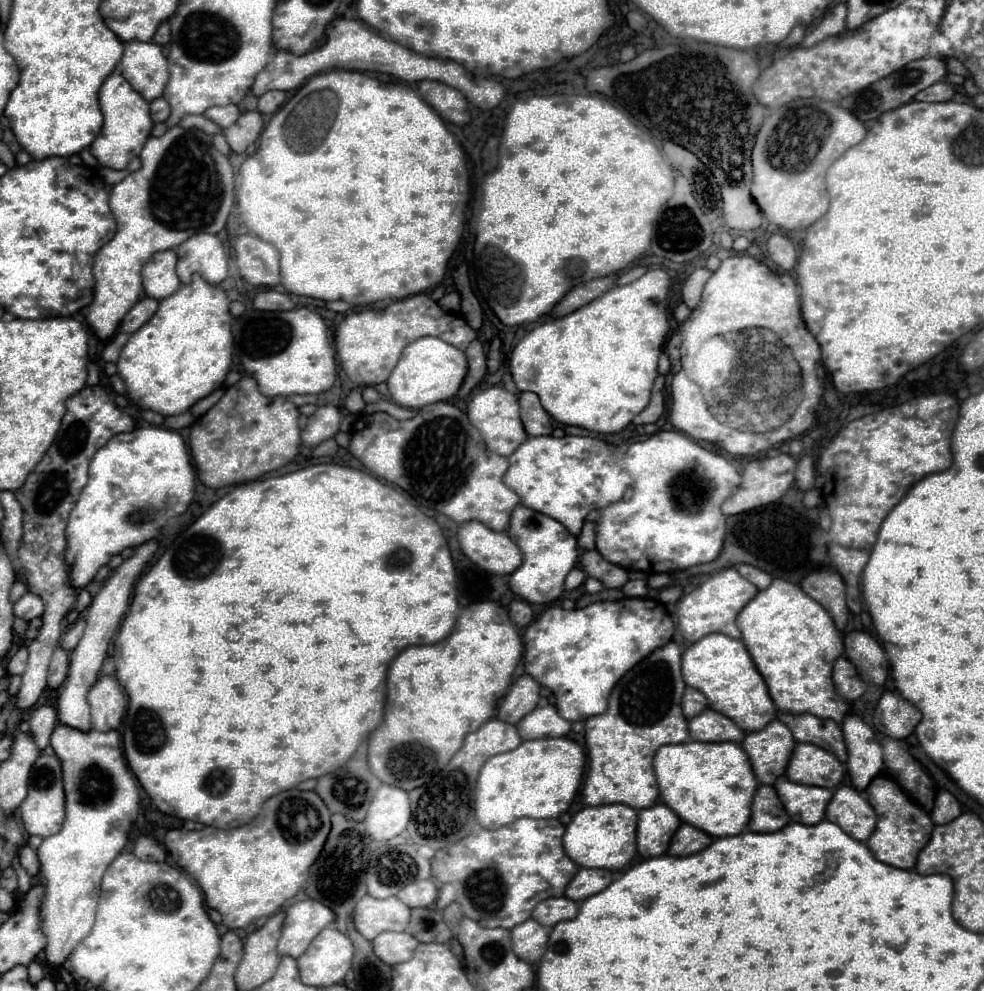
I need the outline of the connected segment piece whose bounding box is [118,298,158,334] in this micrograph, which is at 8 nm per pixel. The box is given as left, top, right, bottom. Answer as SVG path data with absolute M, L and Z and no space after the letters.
M142 298L124 316L124 320L120 322L120 328L118 330L120 332L126 332L126 334L134 334L144 322L148 322L148 318L152 318L152 314L156 312L156 306L158 306L158 300L154 300L154 298Z

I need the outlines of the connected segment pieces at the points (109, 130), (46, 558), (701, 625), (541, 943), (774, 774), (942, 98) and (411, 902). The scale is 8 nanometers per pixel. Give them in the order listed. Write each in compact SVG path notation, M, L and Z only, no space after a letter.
M114 70L110 74L110 78L104 80L104 84L100 88L100 110L104 114L104 126L102 126L102 132L98 134L98 138L94 140L94 150L90 146L92 156L102 166L112 168L112 170L124 170L128 166L128 162L136 154L140 154L140 150L152 130L152 118L150 118L148 108L150 108L148 102L136 90L132 90L132 86L122 78L122 74L118 70Z
M102 386L82 388L72 398L68 398L66 416L62 418L62 426L56 440L52 442L44 458L38 462L38 466L32 470L32 474L26 478L24 486L14 492L24 508L24 538L20 542L18 558L26 568L28 590L38 594L46 606L42 614L40 632L28 646L28 666L22 674L22 686L18 692L18 708L22 710L32 708L46 688L50 656L62 636L60 622L76 600L76 590L70 582L70 568L64 562L68 514L88 482L88 464L96 450L104 446L112 436L132 430L134 420L110 400L108 392Z
M726 568L716 572L714 576L710 576L706 582L702 582L700 586L696 586L690 594L686 594L676 608L676 616L678 616L678 628L684 636L684 640L688 642L696 642L706 634L712 632L722 632L730 638L740 638L740 630L736 628L734 620L738 616L738 612L756 596L756 586L752 586L752 582L748 582L744 576L740 576L736 572L736 568Z
M526 920L512 928L512 948L518 958L528 964L534 964L542 958L548 944L546 928L536 920Z
M772 720L766 728L746 734L742 740L742 748L750 758L758 782L768 786L784 776L794 746L796 742L792 738L792 732L780 720Z
M936 82L932 86L928 86L928 90L922 90L920 94L916 94L916 100L920 102L946 102L952 100L954 90L948 82Z
M418 880L412 882L408 886L404 886L404 890L398 892L398 898L408 904L410 908L424 908L424 906L432 906L436 902L438 896L438 888L434 884L434 880Z

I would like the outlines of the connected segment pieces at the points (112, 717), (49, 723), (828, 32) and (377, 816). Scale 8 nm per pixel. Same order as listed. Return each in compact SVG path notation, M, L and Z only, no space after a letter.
M100 676L88 692L94 730L116 730L126 713L126 696L114 676Z
M48 704L44 706L38 706L32 716L30 716L30 730L34 732L34 740L36 740L36 746L40 750L44 750L48 744L50 744L50 734L54 730L54 726L58 724L58 716L56 716L56 710Z
M846 4L834 6L834 8L822 18L822 22L820 22L810 34L804 36L804 40L800 42L800 46L814 46L814 44L818 44L820 40L824 40L824 38L828 38L828 36L840 34L842 30L846 30Z
M382 784L368 808L364 826L374 840L392 840L402 834L410 822L408 792Z

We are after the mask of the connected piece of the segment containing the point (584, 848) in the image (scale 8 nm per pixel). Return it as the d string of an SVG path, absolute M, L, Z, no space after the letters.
M624 804L608 806L588 806L574 814L564 832L564 850L566 854L584 868L606 868L620 870L636 854L636 822L638 812Z

